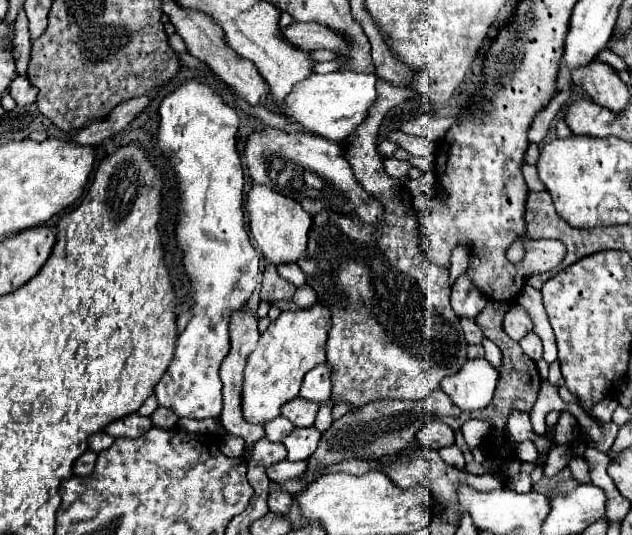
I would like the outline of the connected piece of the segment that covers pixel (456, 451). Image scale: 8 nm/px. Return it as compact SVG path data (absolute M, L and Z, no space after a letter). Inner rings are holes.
M458 446L440 448L440 450L438 450L438 454L442 456L442 460L444 460L446 464L452 464L452 466L456 466L458 470L462 470L462 468L466 466L466 462L464 462L464 454L462 454L462 450L460 450Z

